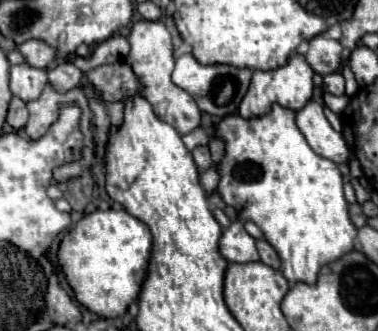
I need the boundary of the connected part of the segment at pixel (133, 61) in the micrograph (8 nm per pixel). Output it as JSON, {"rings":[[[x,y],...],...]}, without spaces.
{"rings":[[[137,21],[131,27],[131,33],[129,33],[127,39],[129,39],[129,45],[131,45],[131,51],[127,55],[127,63],[133,67],[135,75],[143,81],[145,89],[141,91],[141,95],[153,105],[155,115],[159,119],[171,123],[181,135],[199,127],[201,111],[199,111],[197,103],[193,101],[193,97],[187,91],[183,91],[181,87],[177,87],[171,81],[175,59],[173,59],[171,35],[165,29],[165,25],[161,21]]]}

